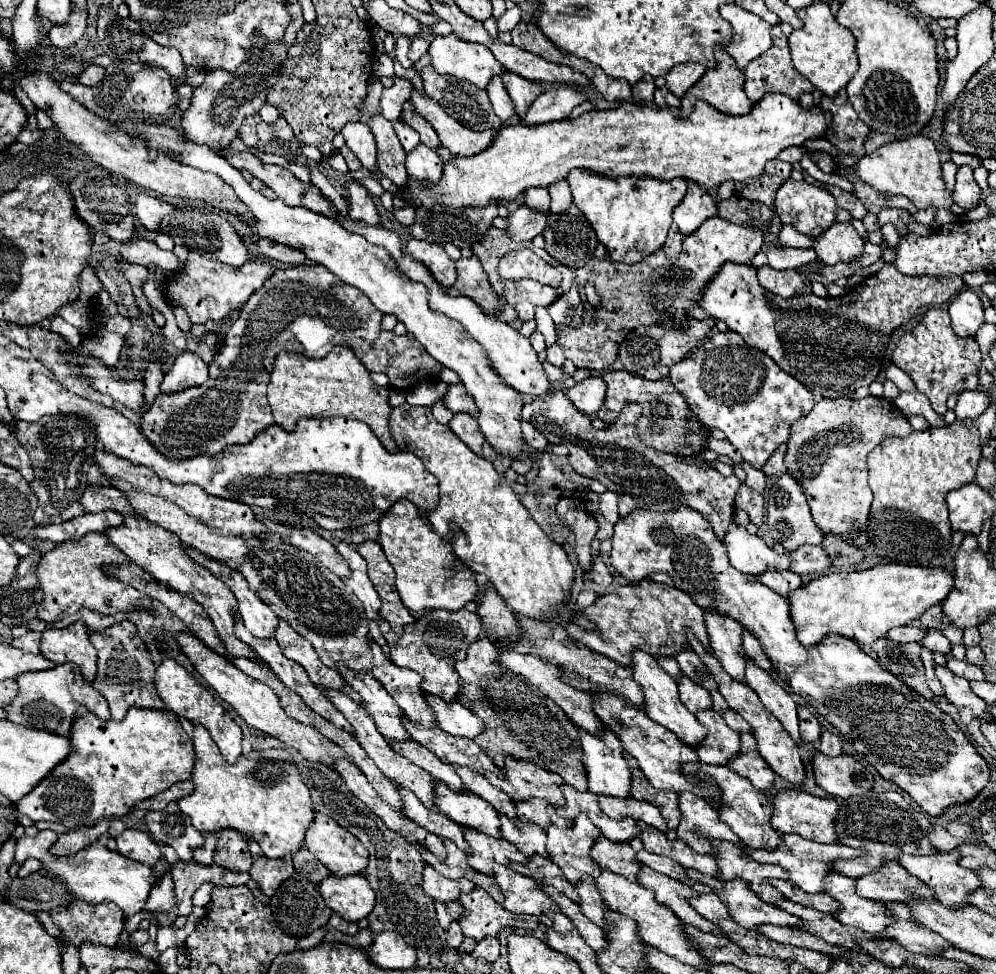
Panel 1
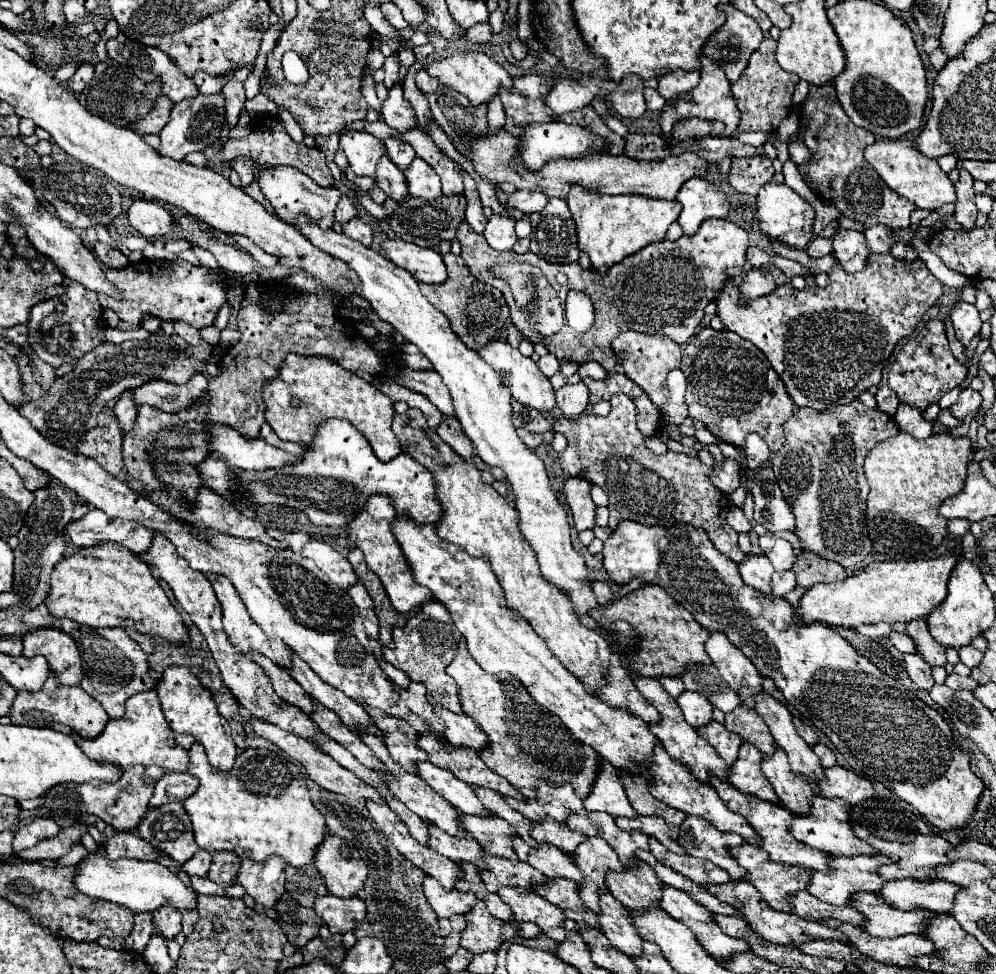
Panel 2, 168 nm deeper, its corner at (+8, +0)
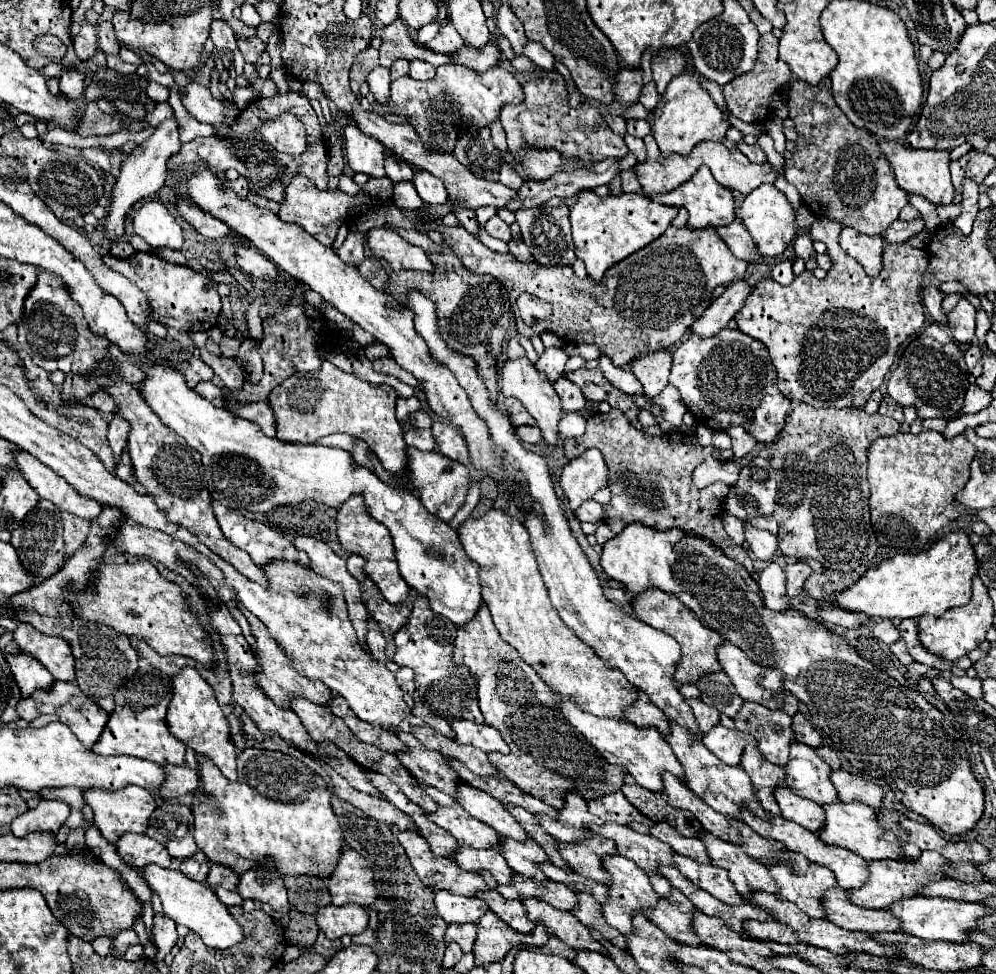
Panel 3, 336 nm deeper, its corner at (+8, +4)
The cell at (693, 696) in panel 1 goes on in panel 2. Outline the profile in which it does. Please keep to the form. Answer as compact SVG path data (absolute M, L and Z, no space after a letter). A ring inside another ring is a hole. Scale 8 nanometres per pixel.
M683 692L681 696L677 696L677 704L685 716L685 720L693 726L693 728L701 728L705 726L709 720L713 720L711 716L711 704L709 700L705 700L705 696L697 694L697 692Z

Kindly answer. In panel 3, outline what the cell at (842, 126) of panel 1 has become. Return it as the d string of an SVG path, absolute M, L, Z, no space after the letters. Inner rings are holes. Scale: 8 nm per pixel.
M823 78L817 86L811 86L803 80L793 80L791 90L787 96L787 108L789 108L789 118L795 122L797 130L797 148L789 160L785 160L785 178L791 182L797 192L801 194L803 202L811 208L815 216L823 216L829 220L837 220L843 226L851 226L859 230L861 234L881 234L885 228L899 218L899 210L909 202L907 194L895 184L893 170L889 162L885 160L879 142L873 134L867 130L861 130L853 126L847 116L839 110L831 96L831 80Z

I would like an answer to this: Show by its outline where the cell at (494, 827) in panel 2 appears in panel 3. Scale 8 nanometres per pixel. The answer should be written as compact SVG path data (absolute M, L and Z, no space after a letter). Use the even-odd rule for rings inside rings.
M505 840L501 844L501 854L505 856L507 864L521 876L527 876L531 880L547 880L547 876L539 870L539 864L549 862L545 850L537 846L535 840L527 842L515 842L515 840Z

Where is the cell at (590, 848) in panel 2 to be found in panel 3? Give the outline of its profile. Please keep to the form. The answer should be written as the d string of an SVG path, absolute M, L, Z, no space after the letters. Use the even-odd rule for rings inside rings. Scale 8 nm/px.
M619 854L617 856L605 856L603 866L611 874L611 880L613 880L613 884L609 886L609 902L603 906L603 916L605 916L609 926L617 928L623 934L629 934L633 912L643 912L645 908L653 908L653 904L657 904L657 900L661 900L661 898L653 890L649 876L633 860L627 860Z

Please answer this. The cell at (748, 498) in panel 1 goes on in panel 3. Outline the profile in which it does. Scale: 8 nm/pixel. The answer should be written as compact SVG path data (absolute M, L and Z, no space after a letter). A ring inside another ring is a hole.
M723 514L723 528L727 532L727 536L735 542L735 544L743 544L745 542L745 536L743 536L743 522L731 514Z

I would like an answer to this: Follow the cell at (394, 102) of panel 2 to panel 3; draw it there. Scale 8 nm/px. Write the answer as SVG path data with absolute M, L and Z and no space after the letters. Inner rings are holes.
M377 66L375 70L371 70L365 78L365 82L369 84L369 90L371 94L375 96L375 100L379 104L387 104L389 100L389 68L383 68L383 66Z

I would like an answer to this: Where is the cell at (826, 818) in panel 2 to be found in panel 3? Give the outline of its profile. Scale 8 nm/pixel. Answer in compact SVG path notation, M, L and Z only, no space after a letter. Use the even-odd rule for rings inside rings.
M835 802L835 804L825 804L825 826L819 832L821 840L825 844L833 844L833 846L841 846L847 848L851 852L855 852L857 856L865 858L867 862L871 860L917 860L917 856L921 856L921 850L915 844L907 844L901 842L897 836L893 836L893 832L881 828L879 820L877 820L877 810L869 808L867 804L861 802Z

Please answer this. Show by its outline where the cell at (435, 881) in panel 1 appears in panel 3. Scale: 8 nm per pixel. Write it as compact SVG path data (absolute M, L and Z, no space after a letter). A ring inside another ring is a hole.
M435 890L435 906L447 924L477 924L477 920L489 910L489 906L479 898L467 898L445 890Z

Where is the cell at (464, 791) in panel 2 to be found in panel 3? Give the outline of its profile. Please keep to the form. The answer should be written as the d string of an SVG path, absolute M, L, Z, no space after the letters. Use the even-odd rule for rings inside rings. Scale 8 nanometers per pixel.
M459 784L457 788L457 802L477 820L489 824L495 828L503 838L513 838L513 840L527 840L525 828L509 814L509 810L499 802L493 800L489 794L469 786L469 784Z

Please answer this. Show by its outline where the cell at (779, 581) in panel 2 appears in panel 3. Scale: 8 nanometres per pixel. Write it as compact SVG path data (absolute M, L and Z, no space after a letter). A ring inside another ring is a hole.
M793 562L785 568L785 574L787 574L787 596L793 598L803 592L803 584L811 576L811 568L805 562Z

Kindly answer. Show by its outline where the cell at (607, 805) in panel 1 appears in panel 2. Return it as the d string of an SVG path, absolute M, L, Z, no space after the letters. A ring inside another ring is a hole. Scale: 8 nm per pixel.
M621 816L621 818L615 818L615 824L621 830L639 830L643 834L655 836L667 850L683 854L683 848L675 840L669 838L667 824L665 824L665 820L661 820L661 816L635 816L633 820L627 820L627 818Z

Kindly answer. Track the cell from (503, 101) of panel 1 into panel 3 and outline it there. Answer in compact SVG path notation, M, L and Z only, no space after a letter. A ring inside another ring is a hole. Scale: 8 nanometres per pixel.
M497 120L497 122L493 122L489 128L491 128L493 144L495 144L501 152L507 152L507 142L505 142L505 132L503 132L503 128L501 128L501 122Z

